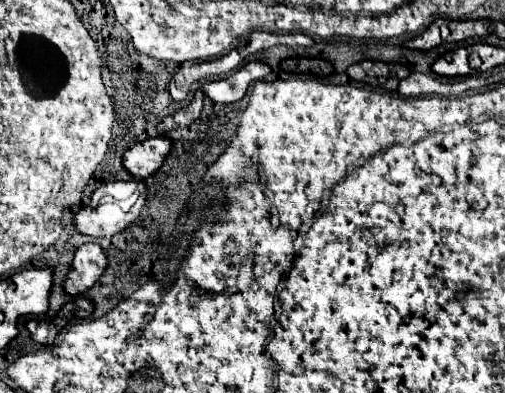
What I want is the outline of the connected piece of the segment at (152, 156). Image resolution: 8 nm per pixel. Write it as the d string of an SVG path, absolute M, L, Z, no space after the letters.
M167 136L149 138L141 144L135 144L131 150L123 154L123 166L137 180L145 180L163 166L171 148L173 148L173 140Z

